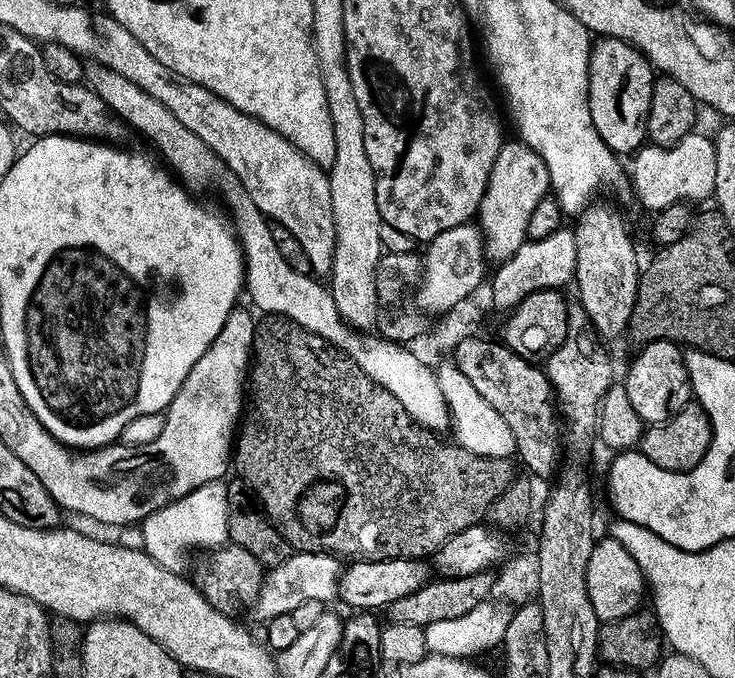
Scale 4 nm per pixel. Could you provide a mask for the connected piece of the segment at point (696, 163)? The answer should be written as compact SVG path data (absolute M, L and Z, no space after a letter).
M700 130L688 132L686 138L671 144L669 148L641 147L631 160L632 192L640 199L641 206L652 208L653 213L690 200L704 200L707 196L709 199L715 193L716 148L713 141L709 137L707 140Z

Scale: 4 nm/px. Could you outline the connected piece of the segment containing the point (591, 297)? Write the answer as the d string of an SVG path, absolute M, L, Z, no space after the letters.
M593 202L579 213L576 222L574 285L580 291L580 304L592 323L591 331L601 341L616 340L628 331L628 319L640 292L642 264L636 261L636 248L627 222L610 205Z

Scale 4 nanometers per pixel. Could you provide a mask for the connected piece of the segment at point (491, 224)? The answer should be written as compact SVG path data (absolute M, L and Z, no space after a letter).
M523 142L515 143L501 144L480 203L478 227L484 238L484 250L489 261L508 260L526 243L526 222L530 222L534 206L538 206L538 202L542 202L542 198L550 192L548 171L542 158Z

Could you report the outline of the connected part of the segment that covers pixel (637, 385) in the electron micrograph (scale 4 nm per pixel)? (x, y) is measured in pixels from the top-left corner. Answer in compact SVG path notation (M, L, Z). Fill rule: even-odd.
M652 340L643 345L628 368L628 377L622 380L630 406L648 426L660 426L672 419L692 396L688 371L684 365L684 352L675 340Z

